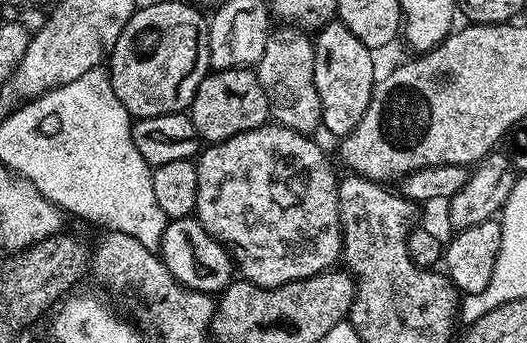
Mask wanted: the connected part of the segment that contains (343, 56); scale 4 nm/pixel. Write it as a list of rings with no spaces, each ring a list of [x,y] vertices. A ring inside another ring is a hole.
[[[335,19],[317,30],[314,42],[314,82],[320,95],[322,108],[321,128],[327,129],[335,139],[346,137],[364,119],[370,97],[374,93],[375,54],[348,27]]]

